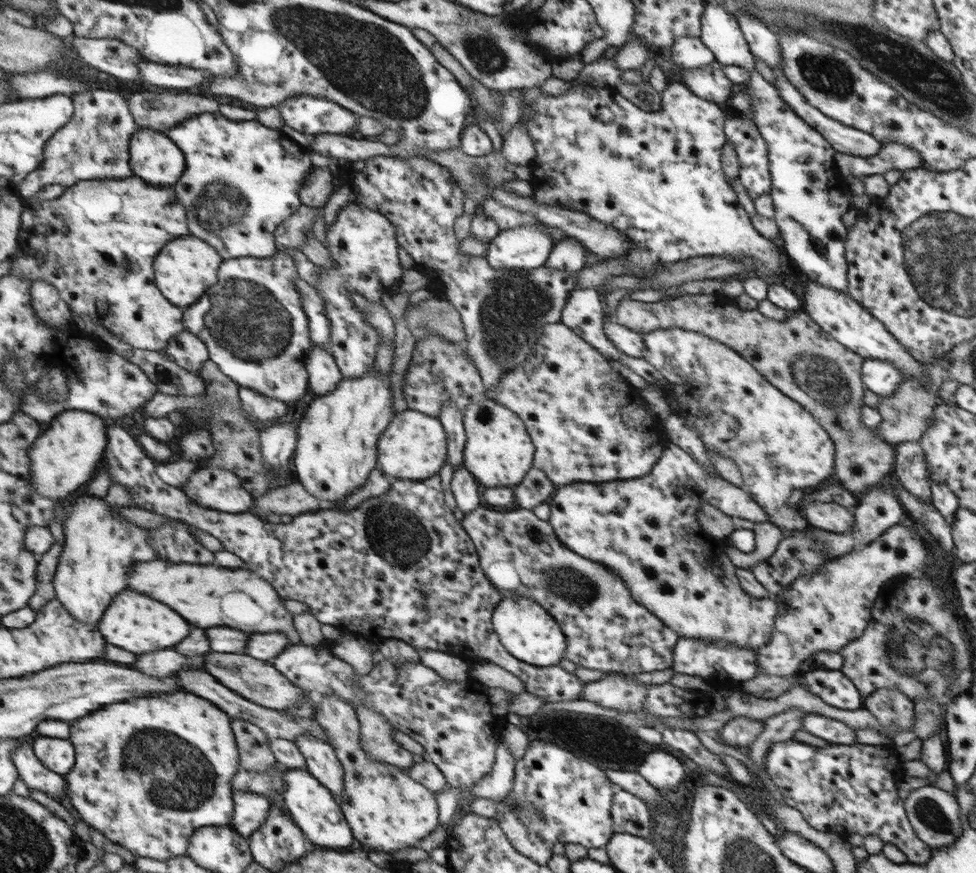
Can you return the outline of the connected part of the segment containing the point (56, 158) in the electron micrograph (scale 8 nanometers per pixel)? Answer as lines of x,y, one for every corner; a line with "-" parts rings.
93,89
74,95
73,100
76,109
73,118
48,143
45,162
19,186
22,199
35,198
49,185
60,184
68,188
82,180
128,179
134,175
130,147
139,128
127,97
119,91

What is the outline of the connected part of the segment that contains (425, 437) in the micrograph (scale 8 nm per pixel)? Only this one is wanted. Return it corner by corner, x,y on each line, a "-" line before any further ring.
405,409
393,415
389,432
381,436
381,470
385,476
395,480
419,481
437,475
446,460
447,438
437,417

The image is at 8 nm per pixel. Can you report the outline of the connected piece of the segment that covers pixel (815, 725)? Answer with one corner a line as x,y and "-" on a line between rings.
805,714
803,730
829,744
849,745
856,743
856,731
841,721
814,714

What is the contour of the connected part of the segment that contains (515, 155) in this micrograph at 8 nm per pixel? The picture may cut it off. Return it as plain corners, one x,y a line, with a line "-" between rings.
518,120
506,136
500,150
503,160
513,165
530,165
535,156
535,149
523,123

